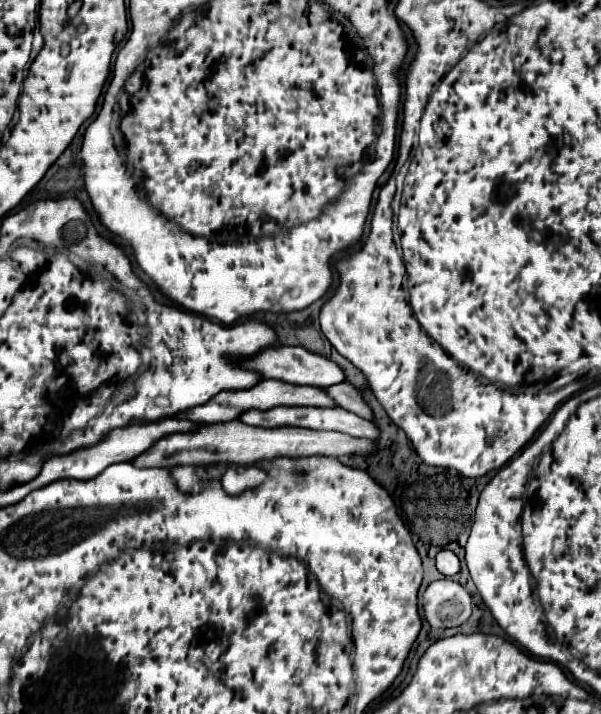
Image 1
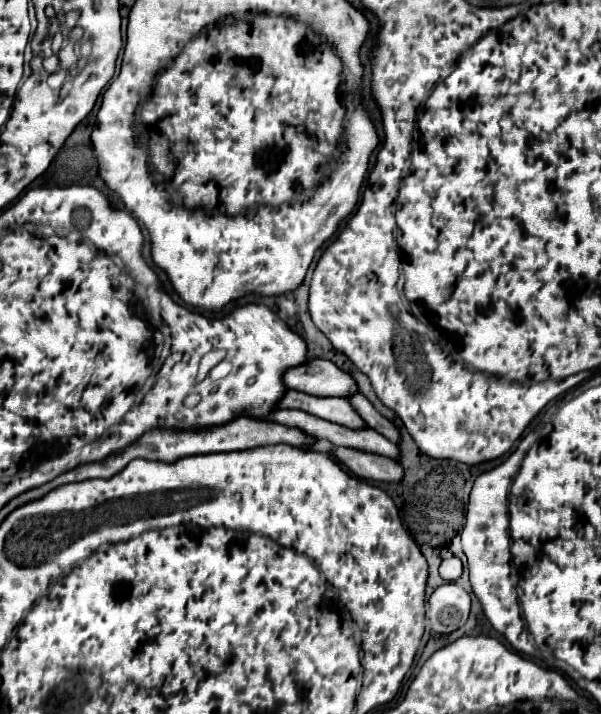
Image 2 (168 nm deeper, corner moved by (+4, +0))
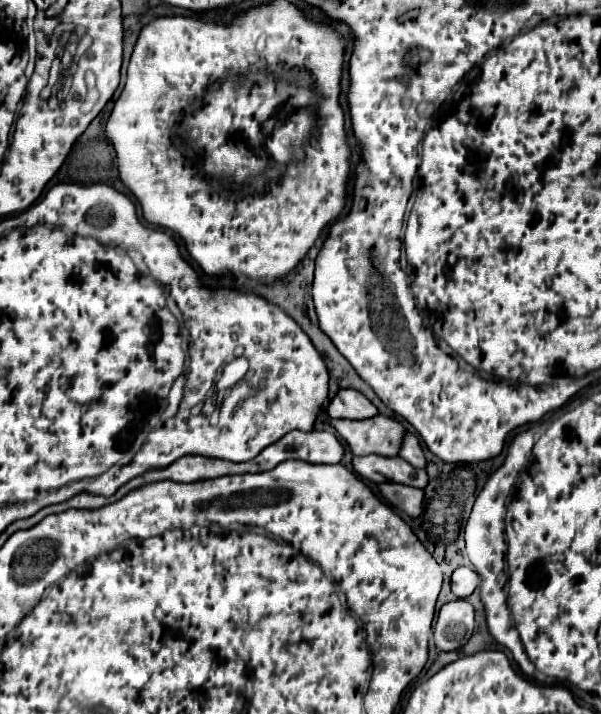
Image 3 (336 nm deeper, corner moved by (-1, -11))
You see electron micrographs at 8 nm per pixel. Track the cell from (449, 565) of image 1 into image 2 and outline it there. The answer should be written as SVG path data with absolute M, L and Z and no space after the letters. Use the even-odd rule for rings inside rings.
M452 556L452 558L442 560L442 564L440 564L440 576L446 582L454 582L456 578L460 578L460 574L462 574L462 562L460 562L460 558Z

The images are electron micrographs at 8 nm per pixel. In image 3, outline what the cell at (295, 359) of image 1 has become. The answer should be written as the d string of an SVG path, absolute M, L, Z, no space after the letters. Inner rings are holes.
M341 389L329 403L327 411L331 419L351 419L351 421L361 421L377 415L377 407L369 403L365 395L353 389Z

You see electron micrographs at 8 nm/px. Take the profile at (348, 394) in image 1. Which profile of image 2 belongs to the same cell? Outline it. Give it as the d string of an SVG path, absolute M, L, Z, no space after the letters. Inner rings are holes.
M360 392L350 394L350 396L348 396L348 402L354 406L354 410L358 412L358 416L366 422L366 426L370 426L372 430L380 432L382 436L386 436L386 438L392 440L392 442L398 442L398 440L400 440L398 430L394 428L394 424L388 422L384 416L380 416L380 414L376 412L376 408L374 408Z

